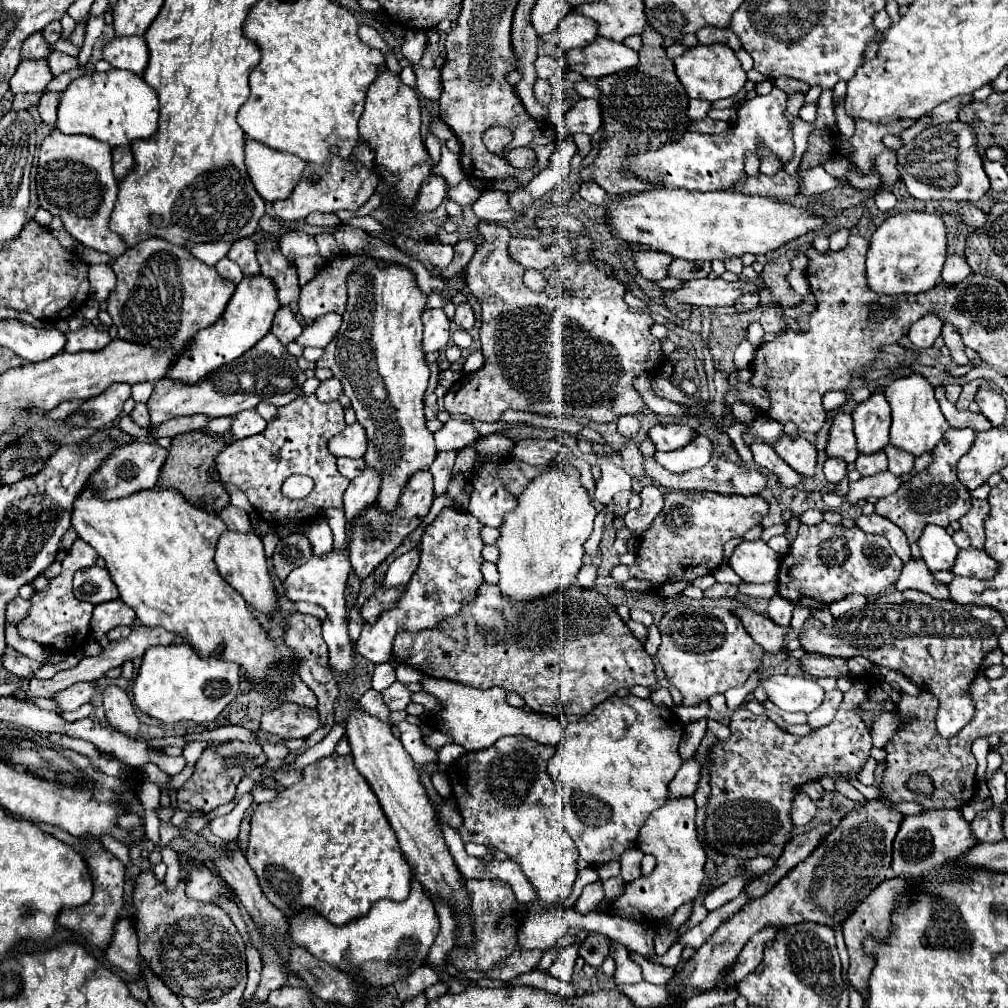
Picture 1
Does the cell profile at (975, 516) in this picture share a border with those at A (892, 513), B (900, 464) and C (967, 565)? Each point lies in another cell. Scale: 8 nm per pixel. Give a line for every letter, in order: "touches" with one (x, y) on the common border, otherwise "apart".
A: touches (967, 511)
B: apart
C: touches (976, 548)

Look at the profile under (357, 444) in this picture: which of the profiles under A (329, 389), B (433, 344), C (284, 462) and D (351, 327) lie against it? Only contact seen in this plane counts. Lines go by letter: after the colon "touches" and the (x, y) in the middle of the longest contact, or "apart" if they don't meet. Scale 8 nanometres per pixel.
A: apart
B: apart
C: touches (329, 439)
D: touches (364, 435)

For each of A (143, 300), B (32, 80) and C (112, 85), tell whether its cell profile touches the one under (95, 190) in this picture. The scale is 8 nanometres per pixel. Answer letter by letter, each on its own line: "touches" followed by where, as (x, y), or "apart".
A: touches (120, 254)
B: apart
C: touches (84, 134)

